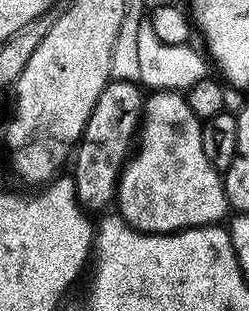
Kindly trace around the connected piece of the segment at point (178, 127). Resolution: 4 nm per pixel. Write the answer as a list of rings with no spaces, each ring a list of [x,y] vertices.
[[[151,90],[145,96],[136,153],[118,176],[116,211],[129,227],[145,235],[172,235],[189,227],[218,225],[227,218],[224,175],[204,155],[202,125],[183,92]]]

